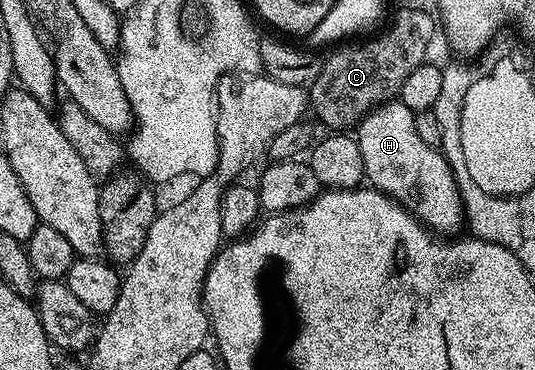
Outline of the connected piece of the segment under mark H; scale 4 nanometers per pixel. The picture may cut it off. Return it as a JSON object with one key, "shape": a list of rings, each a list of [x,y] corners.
{"shape":[[[394,98],[372,109],[359,121],[357,139],[361,146],[363,175],[370,187],[394,198],[402,208],[412,212],[425,227],[430,228],[440,237],[454,237],[458,233],[455,231],[459,227],[461,229],[464,227],[463,199],[455,181],[455,174],[451,171],[450,162],[439,148],[421,142],[421,137],[417,134],[417,126],[415,125],[415,113],[409,110],[409,106],[405,106],[400,100]]]}

